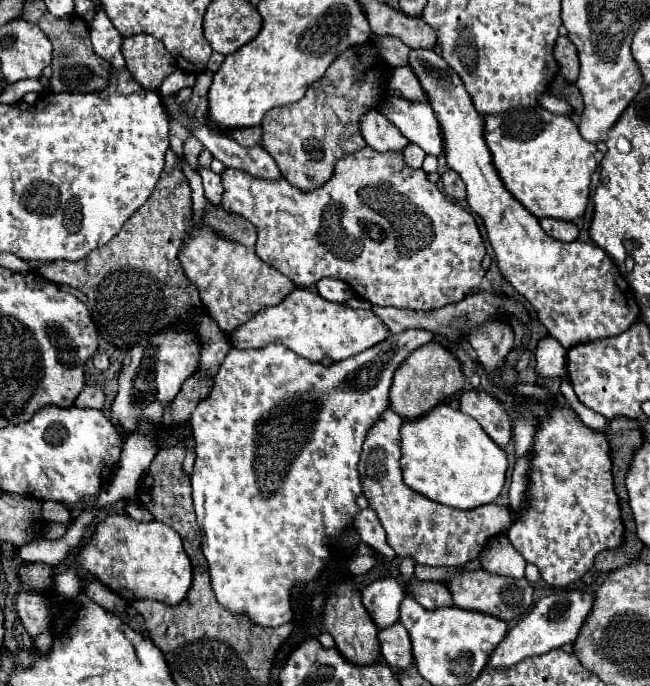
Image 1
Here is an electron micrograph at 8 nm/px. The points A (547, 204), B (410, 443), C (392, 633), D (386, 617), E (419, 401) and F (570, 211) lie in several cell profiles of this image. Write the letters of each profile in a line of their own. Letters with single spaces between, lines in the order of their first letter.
A F
B
C
D
E

